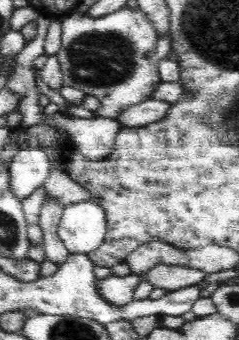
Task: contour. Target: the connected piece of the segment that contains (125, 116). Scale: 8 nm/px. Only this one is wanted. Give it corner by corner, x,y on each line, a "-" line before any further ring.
151,97
146,101
133,105
131,108
125,108
125,111
121,113
121,117
118,117
117,121
121,124
121,129
137,130
147,125
155,124
157,121
167,117
171,106
165,101

